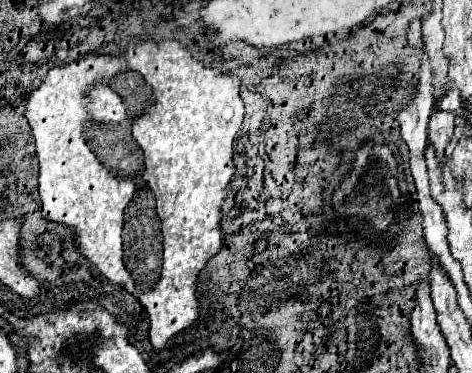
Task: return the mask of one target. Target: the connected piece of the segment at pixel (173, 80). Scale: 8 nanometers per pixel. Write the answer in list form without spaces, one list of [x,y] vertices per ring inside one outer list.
[[[130,37],[128,47],[122,55],[84,55],[64,67],[52,67],[44,81],[30,93],[26,101],[26,119],[32,127],[36,139],[36,153],[40,161],[40,199],[42,199],[42,217],[54,223],[62,223],[74,231],[74,241],[78,251],[98,267],[98,271],[116,285],[122,285],[130,295],[134,295],[144,311],[148,313],[150,321],[150,341],[154,351],[162,351],[170,337],[190,327],[198,315],[200,305],[196,299],[196,281],[200,271],[206,263],[224,247],[226,233],[220,229],[222,221],[222,203],[228,195],[228,187],[236,177],[234,165],[234,139],[242,125],[244,117],[244,103],[240,99],[240,79],[236,75],[220,73],[212,67],[202,65],[196,61],[190,51],[174,39],[166,41],[152,41],[144,37]]]

